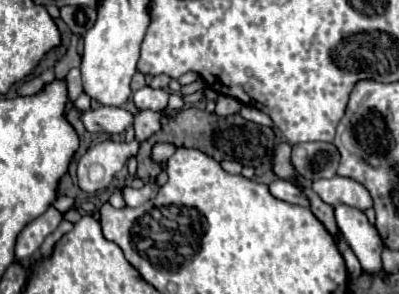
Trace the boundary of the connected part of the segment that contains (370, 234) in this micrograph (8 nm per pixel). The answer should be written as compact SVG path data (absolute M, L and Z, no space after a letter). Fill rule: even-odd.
M340 204L336 206L336 224L344 232L352 252L360 260L360 266L366 274L376 276L382 270L382 240L376 232L376 228L368 222L366 214L358 208Z

